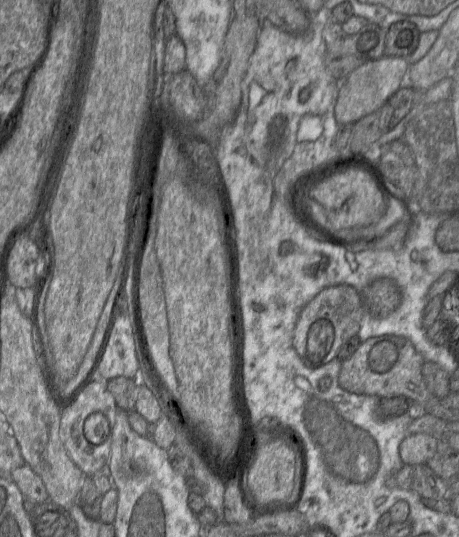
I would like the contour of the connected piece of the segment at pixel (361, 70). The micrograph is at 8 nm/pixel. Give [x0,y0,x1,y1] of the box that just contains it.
[334,56,410,125]

